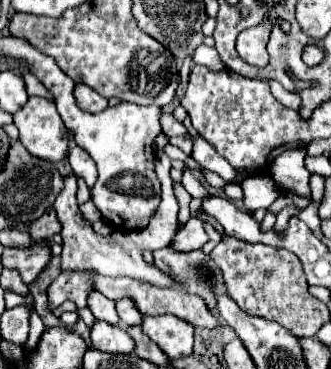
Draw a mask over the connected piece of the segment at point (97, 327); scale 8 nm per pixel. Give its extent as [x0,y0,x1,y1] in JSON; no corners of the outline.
[90,321,134,353]

